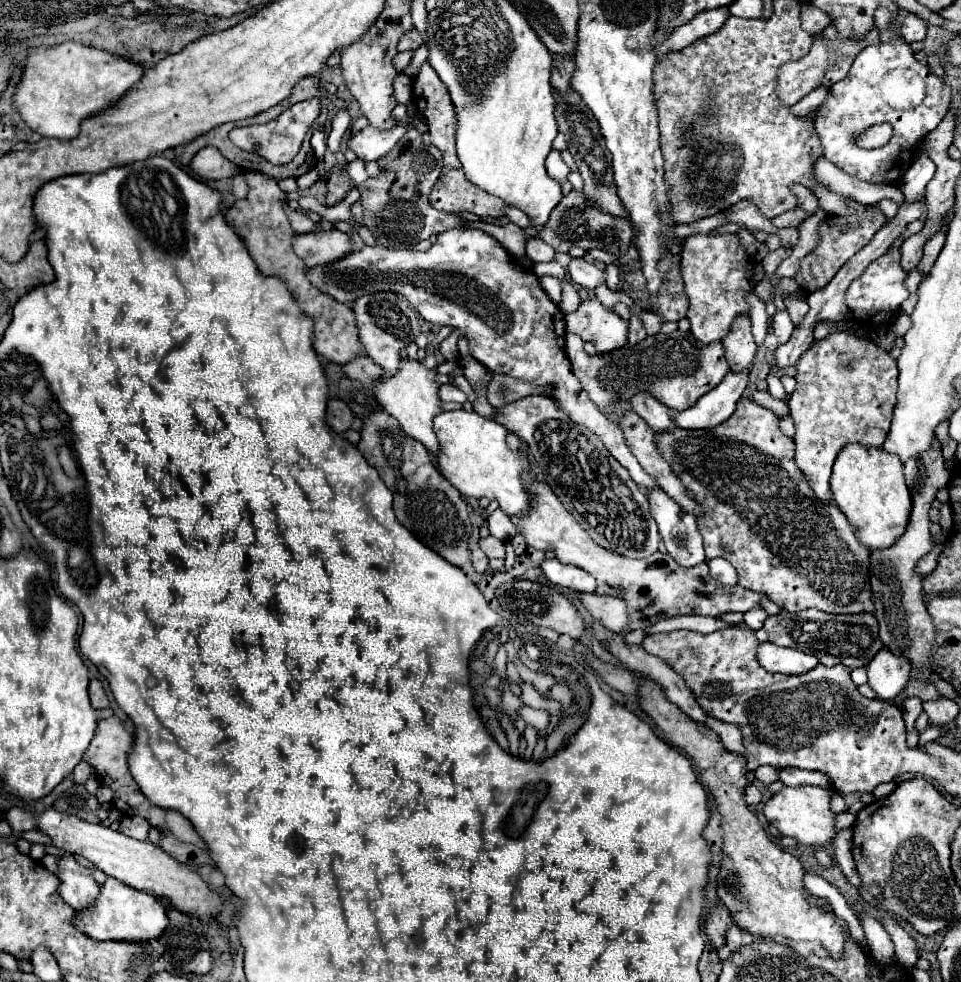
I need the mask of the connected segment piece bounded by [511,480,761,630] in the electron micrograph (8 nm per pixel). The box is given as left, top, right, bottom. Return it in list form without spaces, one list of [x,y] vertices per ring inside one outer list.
[[[533,480],[531,494],[533,494],[533,510],[525,518],[511,518],[517,528],[521,528],[523,536],[527,538],[529,546],[537,550],[555,550],[555,558],[565,564],[581,566],[585,572],[595,576],[597,580],[597,594],[611,594],[623,598],[629,610],[629,628],[647,628],[649,624],[671,618],[679,614],[699,614],[699,616],[713,616],[719,618],[725,612],[747,612],[751,608],[761,606],[761,594],[753,590],[745,590],[737,586],[719,584],[709,576],[709,568],[705,562],[693,568],[681,568],[677,562],[669,558],[665,552],[655,552],[649,558],[633,560],[621,554],[613,554],[601,546],[597,546],[589,534],[577,526],[577,520],[565,510],[561,500],[549,490],[547,484]]]

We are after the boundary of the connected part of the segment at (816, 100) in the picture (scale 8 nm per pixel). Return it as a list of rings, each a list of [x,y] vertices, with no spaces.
[[[819,86],[815,88],[813,92],[809,92],[803,100],[800,100],[795,106],[791,108],[795,116],[809,116],[817,106],[821,106],[825,102],[829,94],[829,88],[827,86]]]

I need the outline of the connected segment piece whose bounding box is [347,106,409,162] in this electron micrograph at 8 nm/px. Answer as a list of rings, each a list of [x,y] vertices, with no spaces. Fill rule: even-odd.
[[[397,106],[393,110],[393,120],[395,124],[389,130],[377,130],[377,128],[363,128],[355,136],[347,140],[347,146],[357,154],[357,158],[369,162],[369,160],[379,160],[385,156],[409,130],[409,116],[403,110],[403,106]]]

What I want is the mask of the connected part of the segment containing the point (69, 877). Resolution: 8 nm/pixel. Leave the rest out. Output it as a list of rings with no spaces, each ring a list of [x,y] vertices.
[[[71,854],[59,858],[59,880],[59,894],[63,894],[63,900],[75,910],[85,910],[99,898],[101,886],[91,876],[91,868],[75,862]]]

